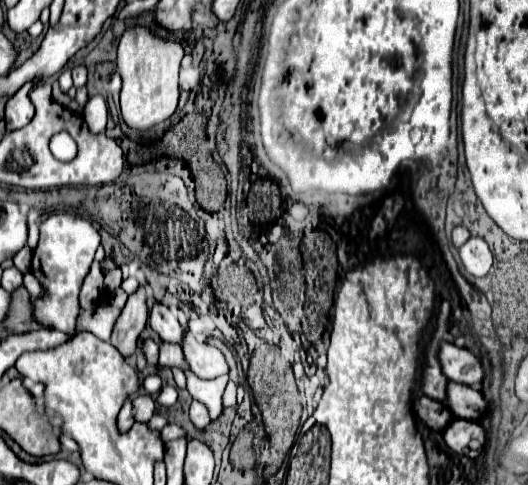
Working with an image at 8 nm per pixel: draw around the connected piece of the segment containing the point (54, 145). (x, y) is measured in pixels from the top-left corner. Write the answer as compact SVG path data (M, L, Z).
M66 131L54 135L49 144L53 156L61 161L70 161L77 154L77 144Z

